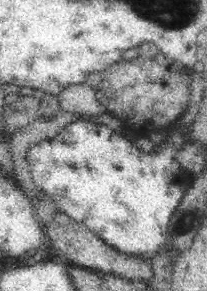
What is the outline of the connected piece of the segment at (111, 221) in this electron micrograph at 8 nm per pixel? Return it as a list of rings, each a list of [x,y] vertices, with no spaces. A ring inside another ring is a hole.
[[[77,120],[65,126],[53,140],[31,146],[25,160],[29,163],[35,184],[45,196],[51,196],[59,212],[85,225],[97,238],[119,253],[143,259],[151,264],[163,248],[175,255],[169,222],[187,191],[187,186],[183,184],[183,169],[177,161],[177,152],[187,142],[181,129],[182,127],[175,126],[169,130],[158,151],[147,153],[139,151],[135,145],[129,143],[121,130],[113,131],[106,125],[96,124],[95,121]]]

